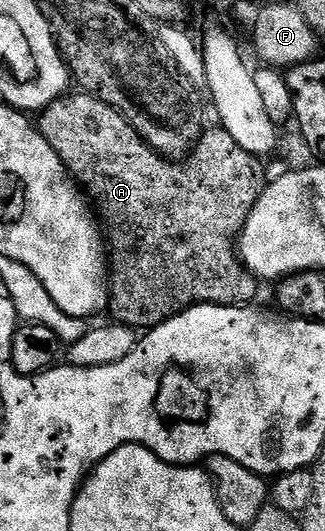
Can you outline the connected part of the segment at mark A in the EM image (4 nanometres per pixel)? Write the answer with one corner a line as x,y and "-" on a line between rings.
67,93
63,97
57,98
52,104
48,104
45,110
37,115
36,125
44,136
44,140
48,140
52,152
56,152
56,156
60,156
60,160
66,166
67,175
75,179
79,187
88,195
89,201
100,219
100,226
104,231
104,242
108,247
108,285
110,287
108,311
110,310
111,316
114,317
111,319
123,326
153,328
193,306
245,306
253,303
257,299
254,297
258,294
260,282
251,274
248,267
242,264
237,245
252,208
260,200
262,191
268,185
266,170
262,167
263,159
257,154
240,148
240,144
236,144
236,140
232,140
232,136
228,136
226,130
206,128
203,129
201,138
198,139
193,150
186,155
184,161
181,164
175,164
173,161
163,158
158,151
153,150
132,128
129,120
120,112
116,112
116,108
104,104
104,100
100,100
91,94
74,93

